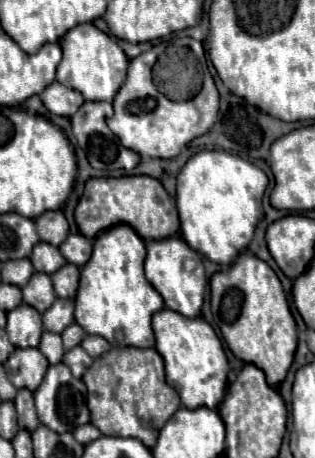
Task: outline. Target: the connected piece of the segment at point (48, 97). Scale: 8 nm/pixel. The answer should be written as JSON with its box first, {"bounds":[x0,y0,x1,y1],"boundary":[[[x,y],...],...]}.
{"bounds":[41,81,85,117],"boundary":[[[57,81],[51,83],[41,93],[41,101],[43,101],[47,111],[51,111],[53,115],[61,115],[61,117],[71,117],[85,103],[85,99],[79,91],[67,89]]]}

